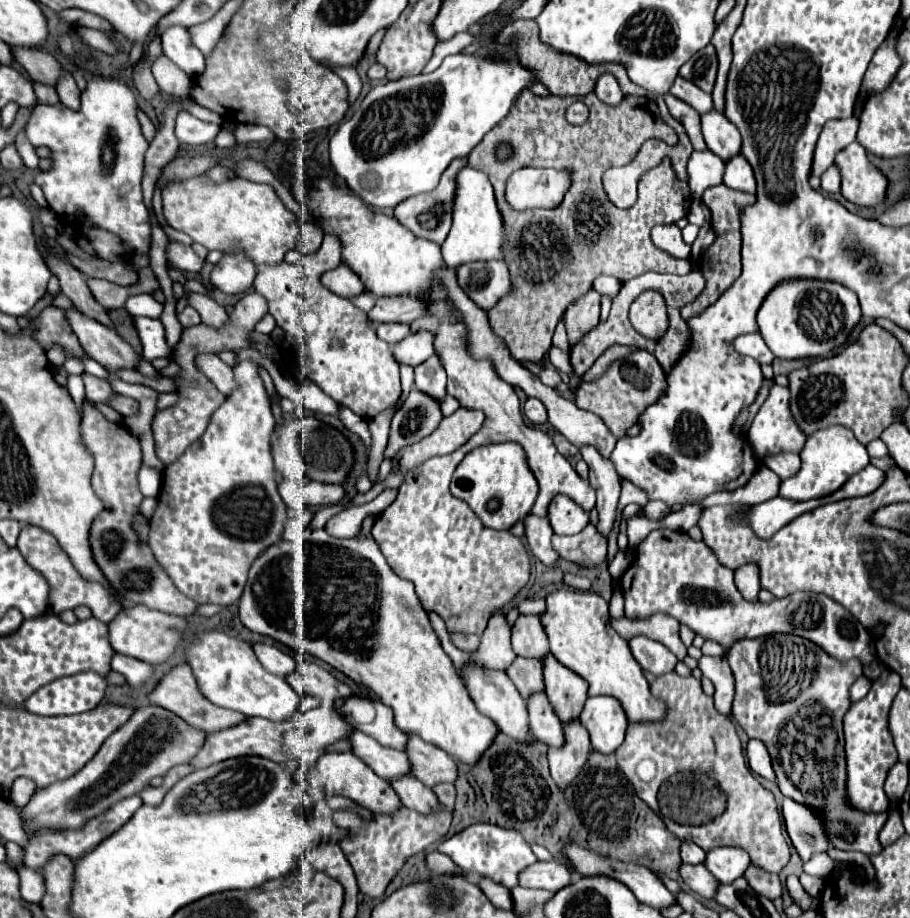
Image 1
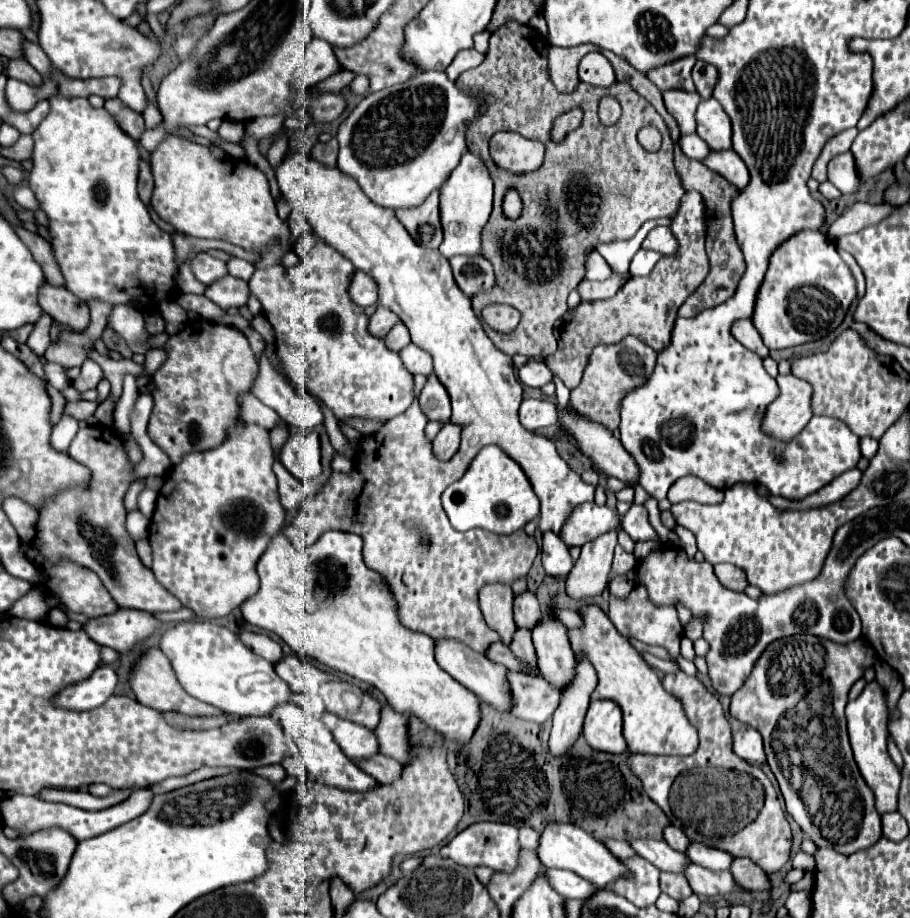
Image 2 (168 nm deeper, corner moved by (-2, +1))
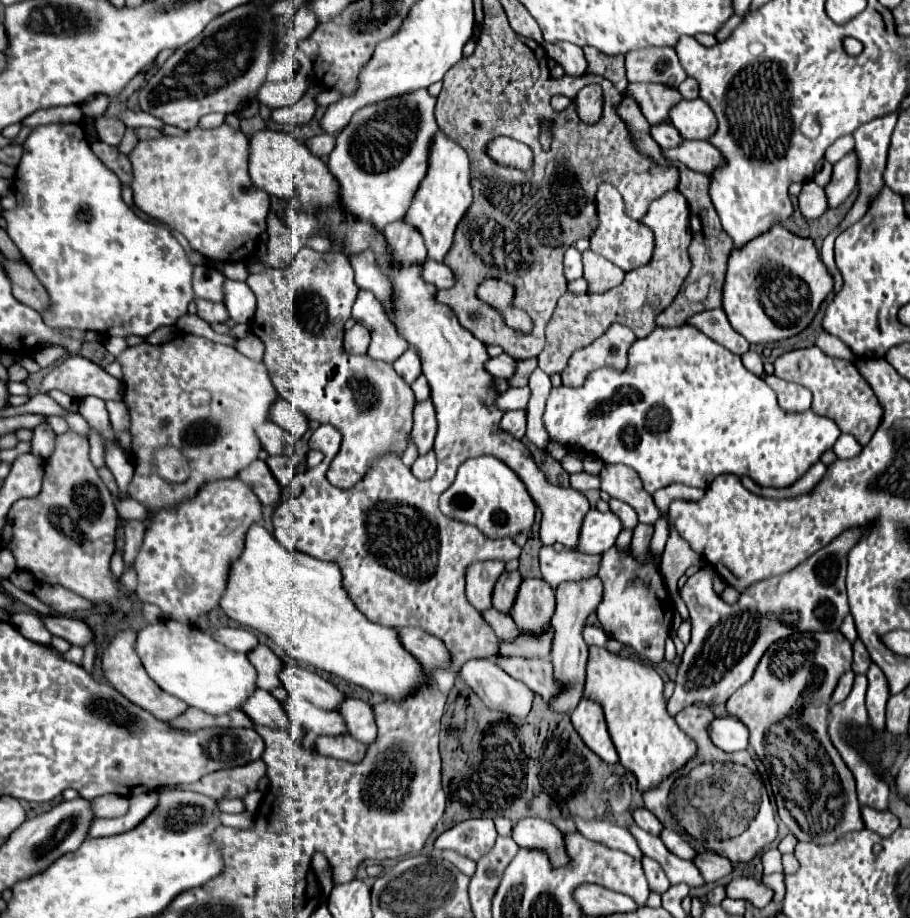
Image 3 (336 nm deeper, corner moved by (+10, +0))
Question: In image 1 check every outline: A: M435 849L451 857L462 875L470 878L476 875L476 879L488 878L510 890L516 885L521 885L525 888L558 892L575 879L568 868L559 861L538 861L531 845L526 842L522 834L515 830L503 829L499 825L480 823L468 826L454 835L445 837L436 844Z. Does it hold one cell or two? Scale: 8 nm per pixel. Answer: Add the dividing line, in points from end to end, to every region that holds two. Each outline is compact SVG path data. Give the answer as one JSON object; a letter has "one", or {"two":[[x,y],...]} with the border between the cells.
{"A":{"two":[[536,859],[517,875],[519,884]]}}

